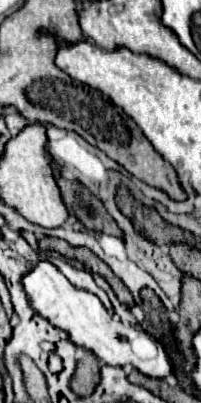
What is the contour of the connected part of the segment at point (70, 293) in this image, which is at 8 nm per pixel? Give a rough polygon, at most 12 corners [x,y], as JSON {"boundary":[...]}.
{"boundary":[[54,264],[22,278],[34,310],[102,364],[172,374],[164,346]]}

